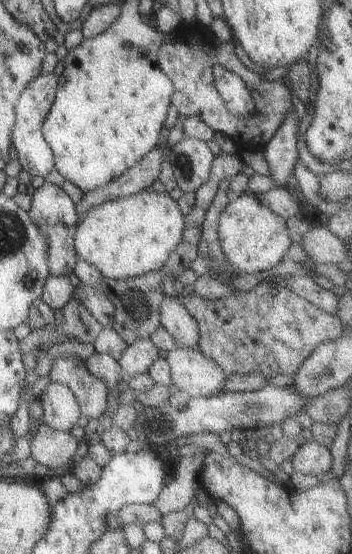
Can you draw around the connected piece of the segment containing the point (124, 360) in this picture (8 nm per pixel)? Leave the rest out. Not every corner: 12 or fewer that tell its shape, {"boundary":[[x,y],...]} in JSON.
{"boundary":[[149,337],[129,343],[117,360],[123,379],[145,373],[159,356]]}

